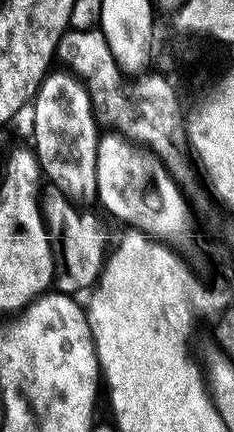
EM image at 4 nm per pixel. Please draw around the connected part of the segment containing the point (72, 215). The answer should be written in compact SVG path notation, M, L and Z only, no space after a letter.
M51 190L51 193L46 196L47 193L41 200L43 219L46 220L47 231L51 233L57 245L57 271L53 281L54 287L68 294L80 294L79 292L83 291L86 293L98 281L105 267L103 247L107 244L107 236L99 229L99 224L93 217L87 216L83 220L82 214L75 209L78 207L62 192Z

